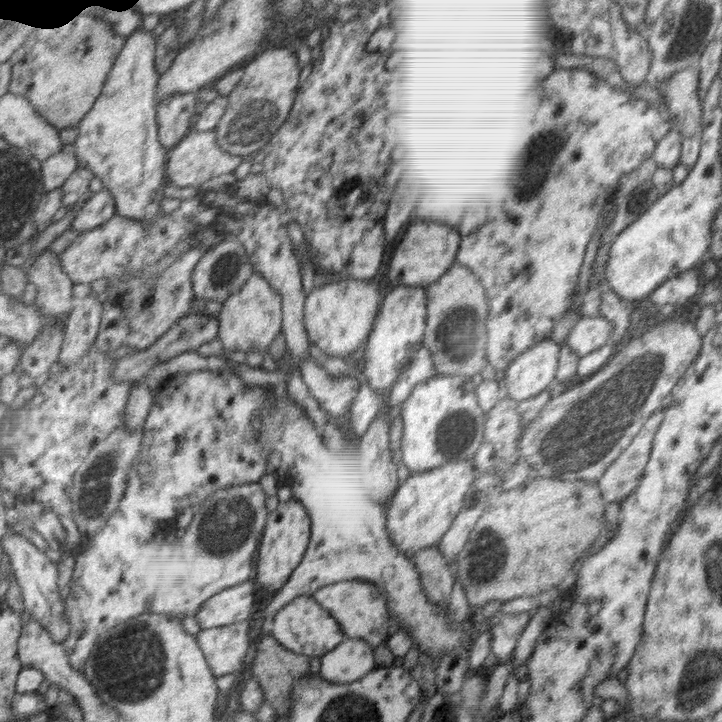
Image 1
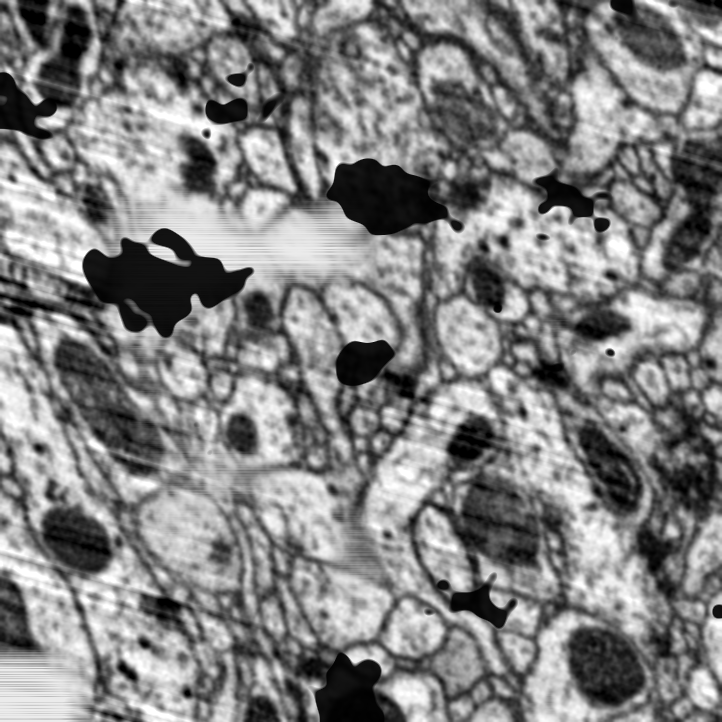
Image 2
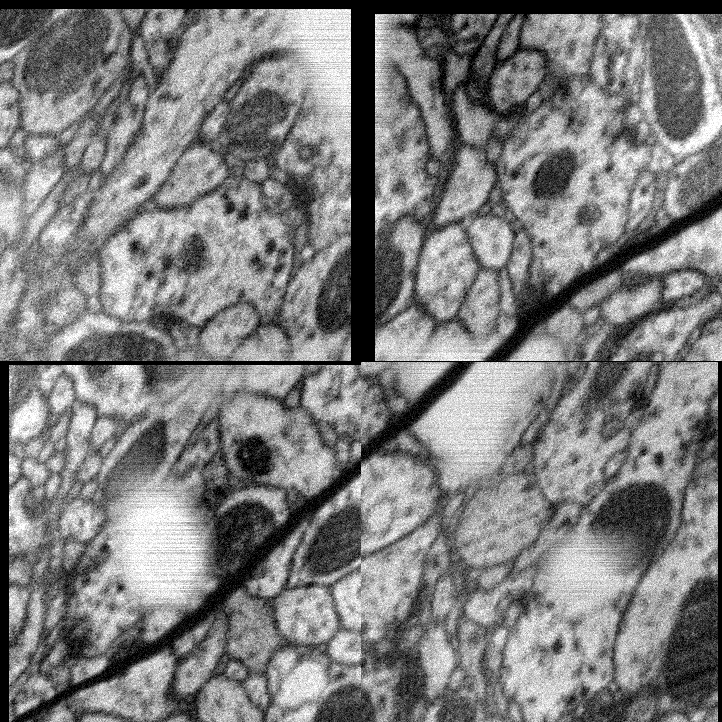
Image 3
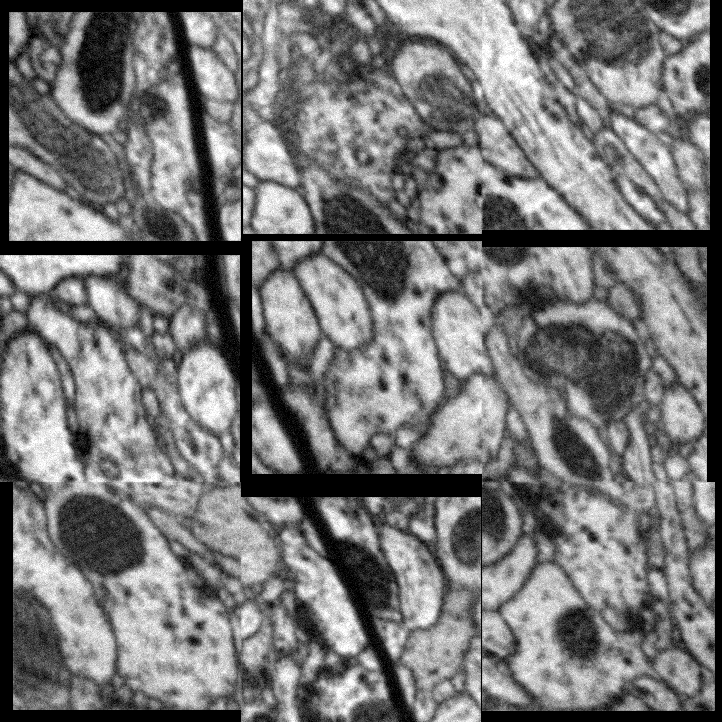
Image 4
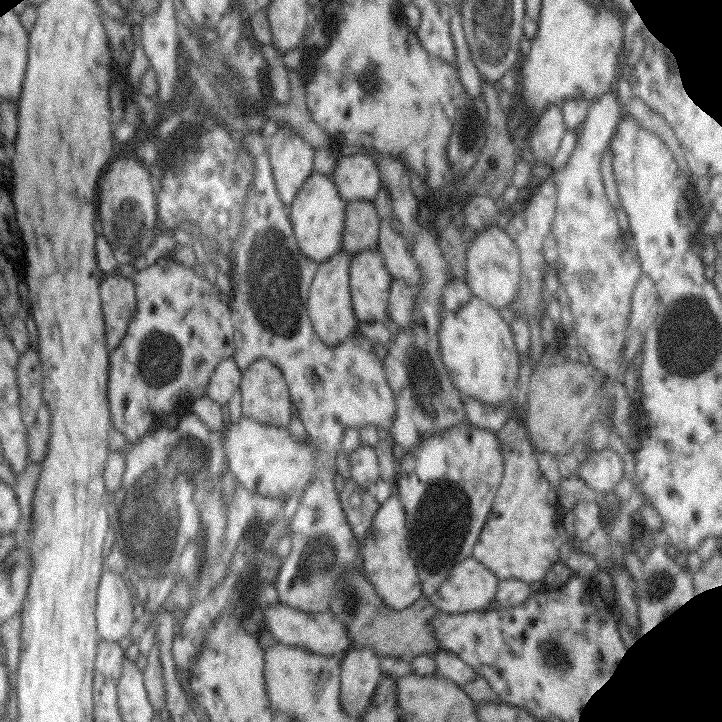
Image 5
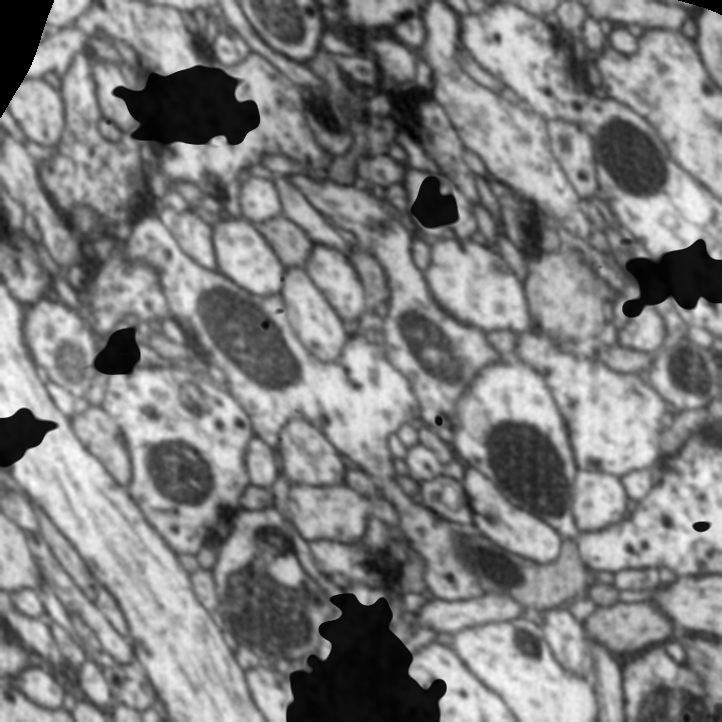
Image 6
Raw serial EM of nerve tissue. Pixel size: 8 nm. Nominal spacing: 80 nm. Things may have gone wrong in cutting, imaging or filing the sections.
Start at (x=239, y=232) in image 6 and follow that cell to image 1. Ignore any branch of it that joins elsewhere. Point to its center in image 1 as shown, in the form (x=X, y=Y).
(x=423, y=257)

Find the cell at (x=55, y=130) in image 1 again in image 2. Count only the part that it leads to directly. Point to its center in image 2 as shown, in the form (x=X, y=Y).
(x=713, y=93)

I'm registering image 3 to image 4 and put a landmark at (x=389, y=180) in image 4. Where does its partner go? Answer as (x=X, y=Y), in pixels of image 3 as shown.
(x=317, y=214)

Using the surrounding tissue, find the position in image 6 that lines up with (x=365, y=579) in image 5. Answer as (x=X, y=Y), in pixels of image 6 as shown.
(x=503, y=547)

